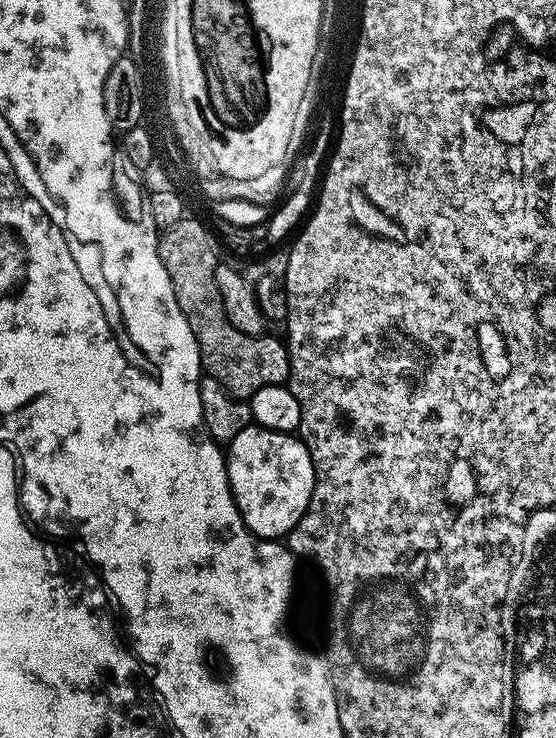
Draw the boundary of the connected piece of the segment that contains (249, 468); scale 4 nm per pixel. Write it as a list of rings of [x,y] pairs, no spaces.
[[[249,426],[226,445],[226,463],[232,497],[253,536],[275,541],[287,537],[306,514],[316,481],[314,462],[303,440],[286,432]]]

